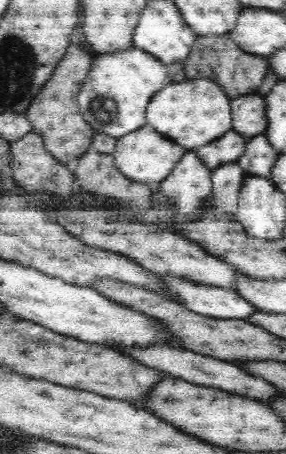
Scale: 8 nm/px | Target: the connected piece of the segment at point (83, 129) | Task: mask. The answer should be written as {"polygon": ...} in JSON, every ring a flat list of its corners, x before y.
{"polygon":[[71,39,69,57,63,59,63,65,57,65,51,79,36,92,25,113,31,122,32,131,42,134,46,150,64,164,71,159,79,159,84,151,89,150,95,134,93,128,78,111,78,103,76,102,77,94,80,92,87,72,94,61,91,47,87,47,87,43,81,43,79,40]]}

